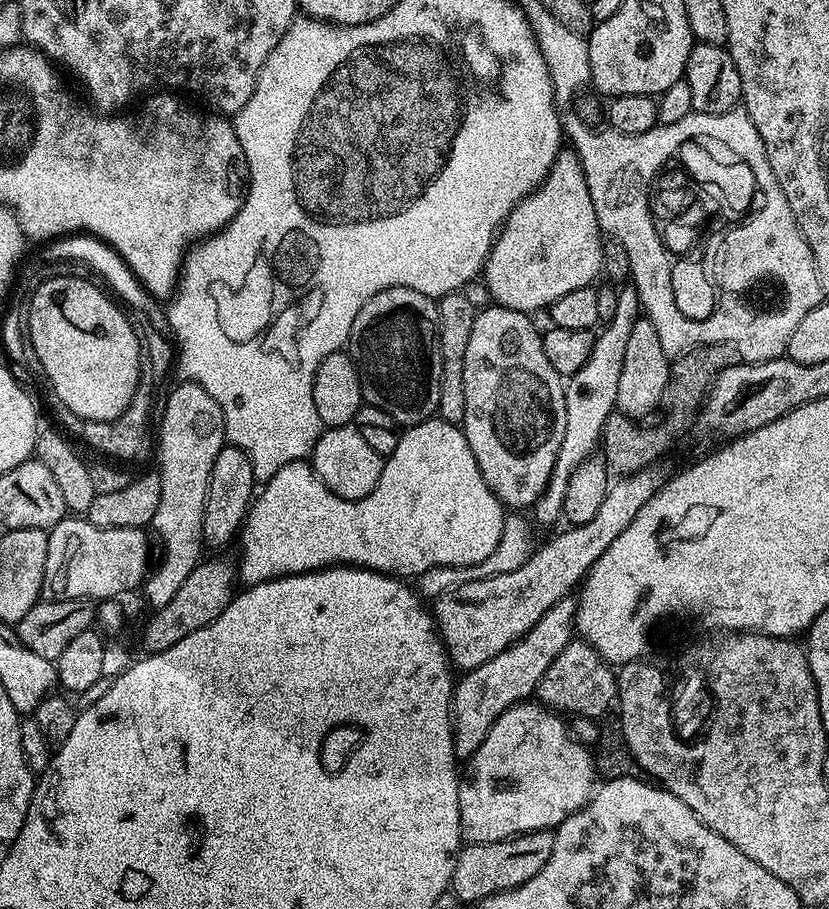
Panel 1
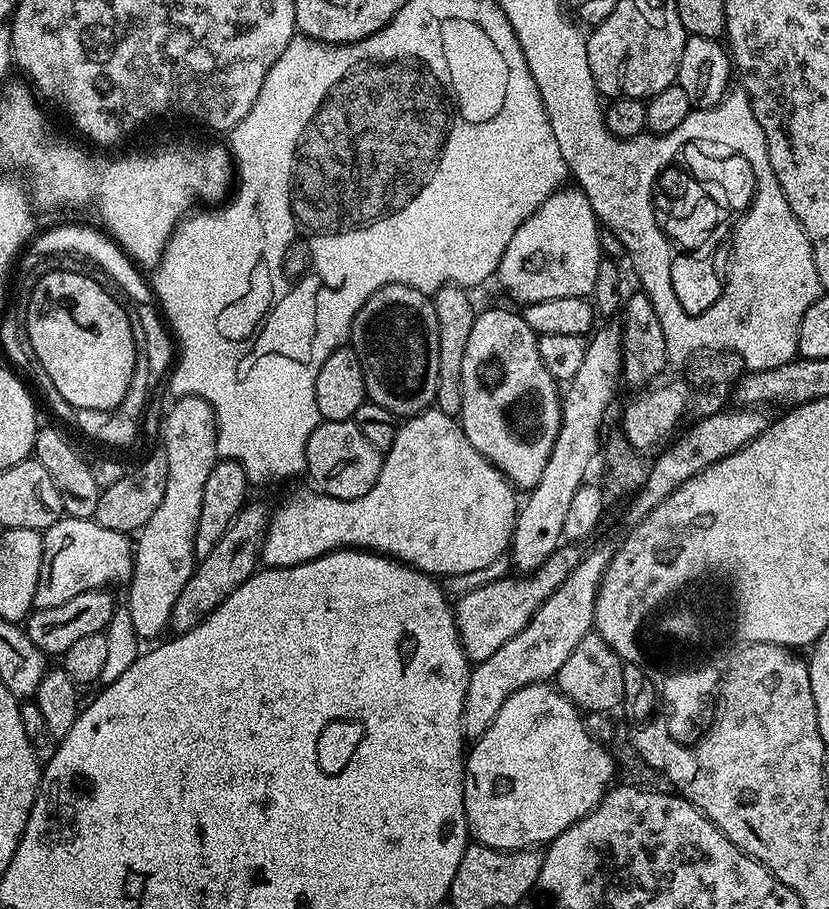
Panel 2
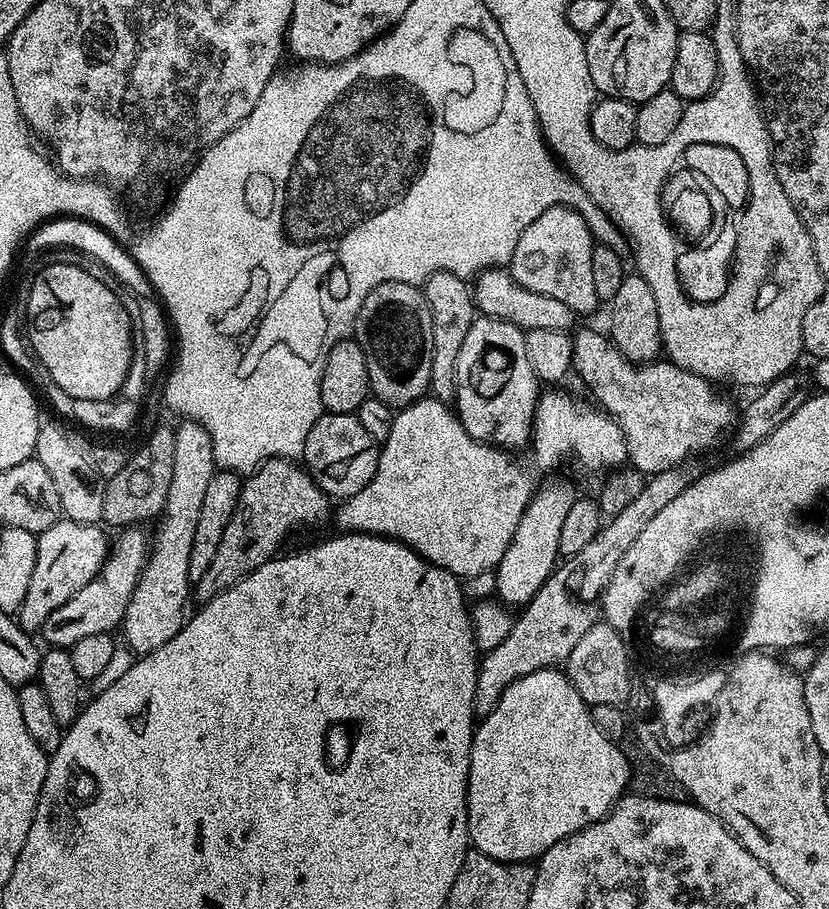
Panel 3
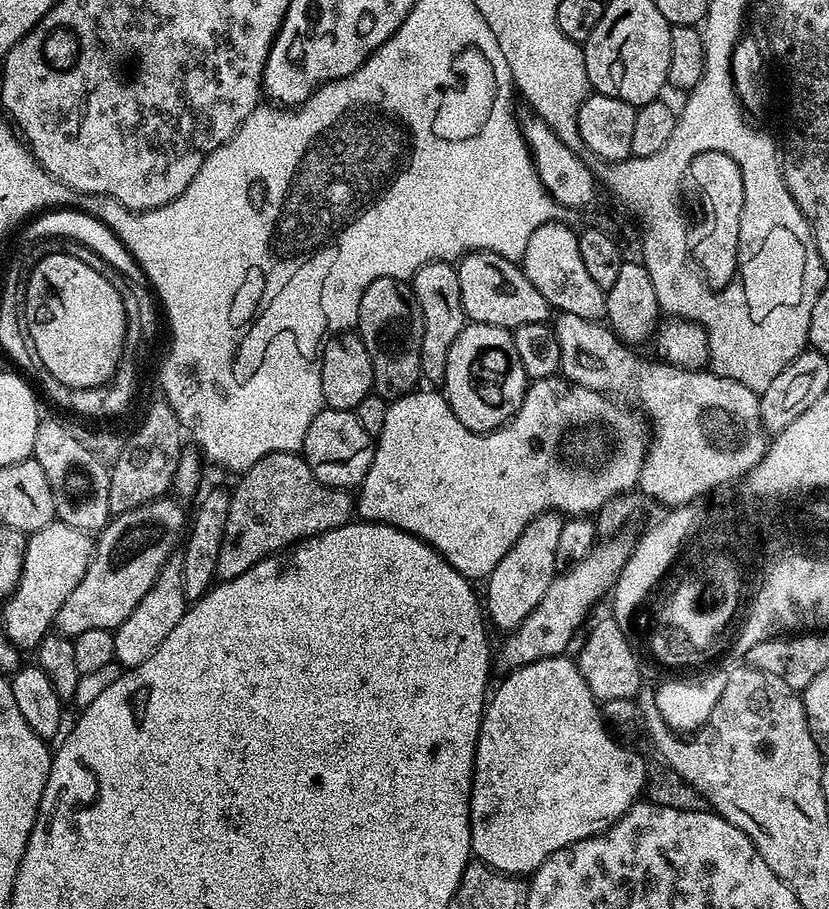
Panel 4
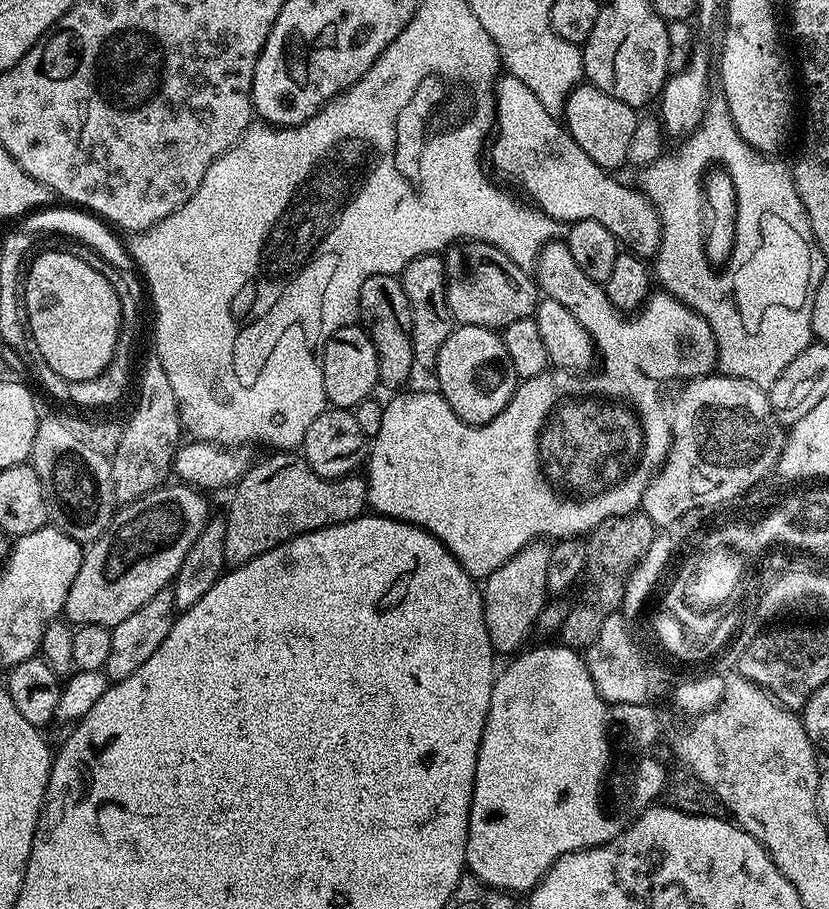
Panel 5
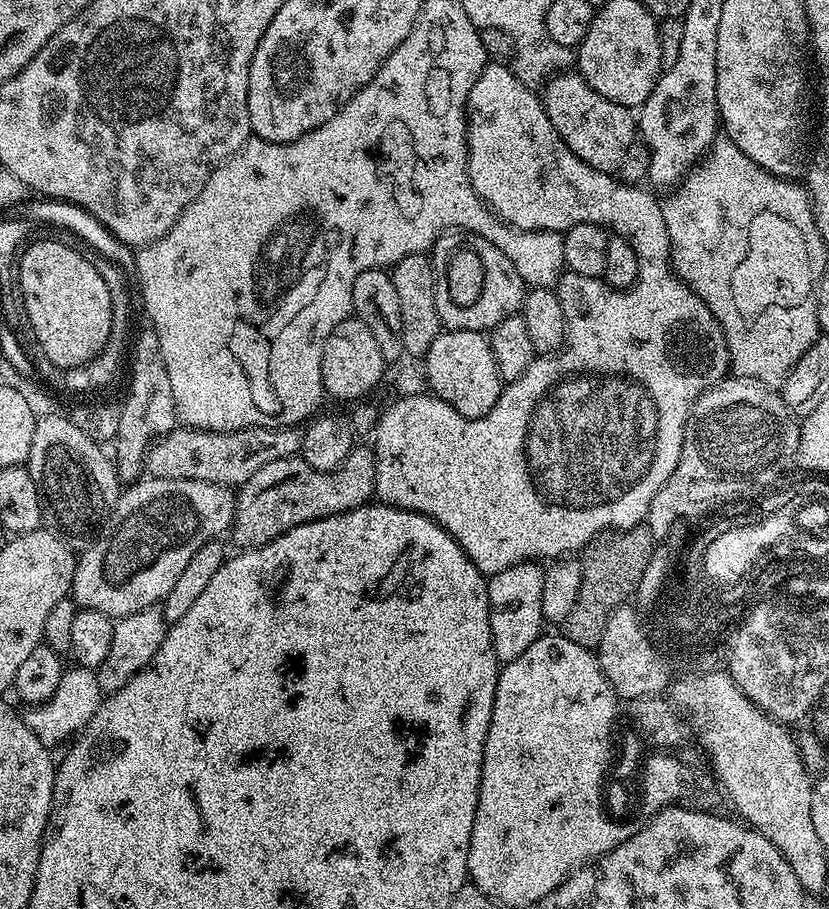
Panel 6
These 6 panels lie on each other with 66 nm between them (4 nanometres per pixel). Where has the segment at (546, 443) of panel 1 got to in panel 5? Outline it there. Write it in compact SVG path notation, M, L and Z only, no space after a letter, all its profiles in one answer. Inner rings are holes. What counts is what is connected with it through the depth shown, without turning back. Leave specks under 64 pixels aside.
M469 324L453 327L450 338L442 342L434 375L440 395L446 398L454 414L467 424L485 424L498 418L516 393L518 383L517 374L506 354L503 335L490 328Z

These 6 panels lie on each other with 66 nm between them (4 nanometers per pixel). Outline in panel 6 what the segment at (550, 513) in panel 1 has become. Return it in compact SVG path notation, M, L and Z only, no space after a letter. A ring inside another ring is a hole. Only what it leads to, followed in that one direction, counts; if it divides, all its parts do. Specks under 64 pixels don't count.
M539 563L515 564L510 570L502 570L488 580L490 602L490 634L494 642L494 654L501 665L514 662L545 631L542 614L542 578L544 568Z

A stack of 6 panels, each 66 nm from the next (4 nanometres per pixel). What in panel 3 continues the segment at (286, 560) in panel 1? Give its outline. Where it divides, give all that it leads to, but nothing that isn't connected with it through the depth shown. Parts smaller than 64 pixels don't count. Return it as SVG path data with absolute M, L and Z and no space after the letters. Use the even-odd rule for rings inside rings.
M425 398L414 402L408 408L399 409L393 415L390 434L382 441L382 447L379 449L377 458L377 472L364 489L345 499L340 509L335 509L334 520L336 516L337 529L344 532L371 532L373 536L389 536L392 540L399 540L407 548L413 548L423 560L429 560L434 566L444 568L457 578L467 578L474 574L491 572L502 562L502 554L506 554L506 546L510 546L510 538L514 538L514 530L518 526L518 518L526 510L526 506L532 500L534 483L532 476L515 460L515 455L509 454L505 449L498 448L494 444L484 444L481 440L476 440L462 426L460 417L449 405L443 404L441 400L435 398Z

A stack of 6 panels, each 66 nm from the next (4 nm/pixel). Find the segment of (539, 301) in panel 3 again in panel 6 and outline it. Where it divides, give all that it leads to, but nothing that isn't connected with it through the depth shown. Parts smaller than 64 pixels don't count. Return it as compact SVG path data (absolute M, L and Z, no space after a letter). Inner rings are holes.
M463 230L445 231L432 245L430 259L434 274L434 302L438 306L438 318L445 329L487 333L496 328L502 318L515 316L523 309L526 291L524 279L518 270L514 270L514 262L510 262L510 258L506 258L498 246L486 242L486 238Z

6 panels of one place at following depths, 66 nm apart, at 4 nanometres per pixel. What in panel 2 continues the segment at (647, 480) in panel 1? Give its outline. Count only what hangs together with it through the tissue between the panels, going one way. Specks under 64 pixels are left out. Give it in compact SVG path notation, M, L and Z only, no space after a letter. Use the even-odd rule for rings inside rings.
M561 546L546 558L546 562L531 574L520 574L513 578L495 580L486 586L478 586L478 590L470 590L470 594L459 597L455 601L456 629L460 632L460 641L469 661L479 662L490 658L494 650L504 643L510 642L518 630L522 630L534 618L538 606L564 584L564 580L578 566L582 555L576 546Z

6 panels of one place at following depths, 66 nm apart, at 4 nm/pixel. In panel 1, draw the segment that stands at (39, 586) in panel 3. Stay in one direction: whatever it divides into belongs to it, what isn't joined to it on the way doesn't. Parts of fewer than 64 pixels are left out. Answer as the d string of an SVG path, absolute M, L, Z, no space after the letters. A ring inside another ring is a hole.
M87 518L59 520L48 532L43 599L103 602L120 598L123 592L128 592L131 588L139 589L150 571L147 535L149 533L143 528L99 528Z

